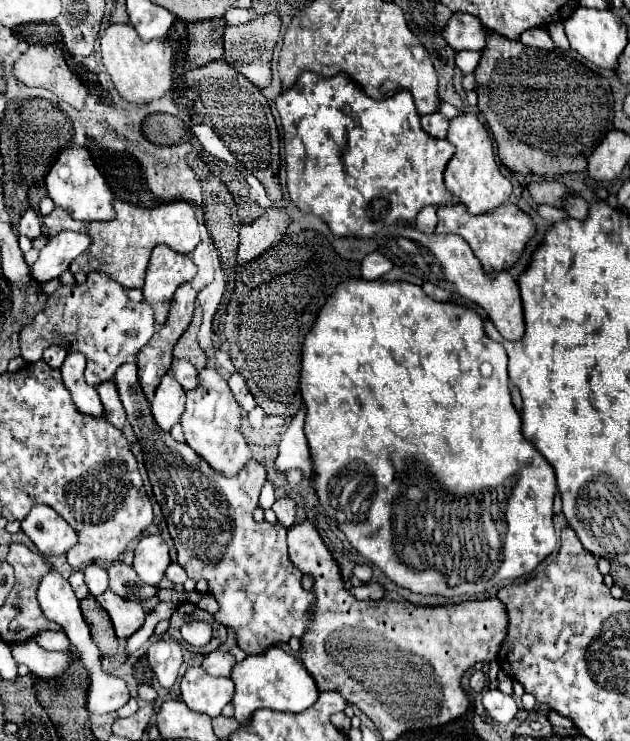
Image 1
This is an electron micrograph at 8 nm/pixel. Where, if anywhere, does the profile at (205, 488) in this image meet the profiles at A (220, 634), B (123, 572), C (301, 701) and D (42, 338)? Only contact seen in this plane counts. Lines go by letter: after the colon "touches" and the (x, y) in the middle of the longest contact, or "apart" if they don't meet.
A: touches (223, 626)
B: apart
C: touches (267, 649)
D: touches (120, 365)

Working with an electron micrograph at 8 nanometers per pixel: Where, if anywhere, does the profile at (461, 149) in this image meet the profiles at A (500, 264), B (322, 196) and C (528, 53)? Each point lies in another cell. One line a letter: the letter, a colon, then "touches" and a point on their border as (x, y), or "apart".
A: touches (481, 213)
B: touches (446, 166)
C: touches (494, 146)

